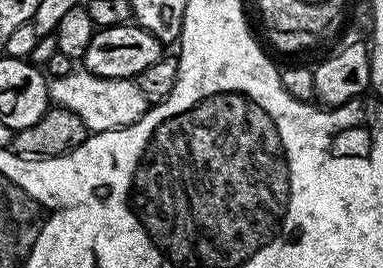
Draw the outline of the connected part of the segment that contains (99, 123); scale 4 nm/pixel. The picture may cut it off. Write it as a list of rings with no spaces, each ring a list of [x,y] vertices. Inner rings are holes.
[[[86,70],[70,72],[65,78],[54,78],[49,84],[52,101],[65,110],[73,110],[81,122],[85,122],[88,133],[108,132],[125,126],[133,126],[148,110],[145,94],[134,79],[101,78]]]

